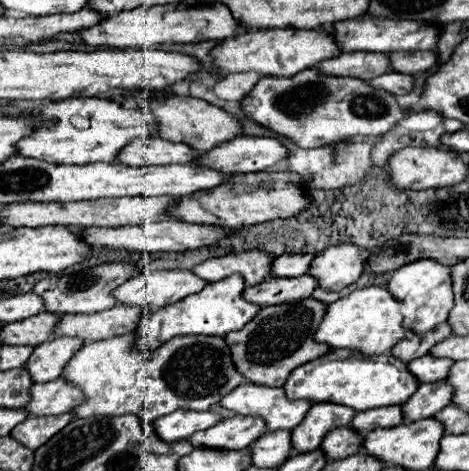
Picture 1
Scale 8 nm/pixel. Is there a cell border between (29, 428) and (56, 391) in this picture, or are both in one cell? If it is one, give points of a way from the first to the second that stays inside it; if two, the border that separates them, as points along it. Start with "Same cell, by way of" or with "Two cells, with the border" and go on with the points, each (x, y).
Two cells, with the border (29, 416), (56, 416), (63, 415), (64, 413), (69, 413)

